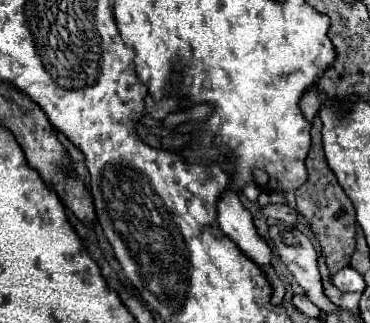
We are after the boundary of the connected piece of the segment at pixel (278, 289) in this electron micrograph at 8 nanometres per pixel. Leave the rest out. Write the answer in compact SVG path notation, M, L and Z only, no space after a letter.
M260 266L260 268L262 268L262 272L266 274L266 278L268 278L270 286L272 286L272 304L280 306L282 298L284 298L284 284L280 282L280 278L276 276L276 272L274 272L272 266Z

